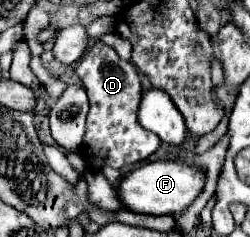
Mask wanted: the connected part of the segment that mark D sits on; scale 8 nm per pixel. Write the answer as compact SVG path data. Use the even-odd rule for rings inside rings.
M97 40L93 42L93 46L87 48L87 54L83 54L83 58L75 64L73 70L85 84L91 104L91 110L87 114L87 130L81 144L81 148L87 148L85 152L91 164L95 158L99 158L103 160L101 166L123 168L125 164L141 162L149 158L153 152L157 152L161 144L159 136L145 130L137 120L143 88L141 88L139 72L131 62L121 60L111 46L99 44Z

